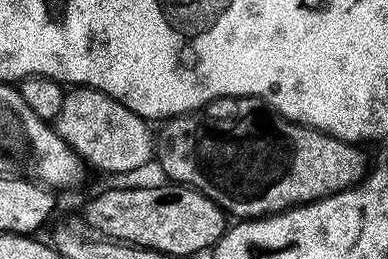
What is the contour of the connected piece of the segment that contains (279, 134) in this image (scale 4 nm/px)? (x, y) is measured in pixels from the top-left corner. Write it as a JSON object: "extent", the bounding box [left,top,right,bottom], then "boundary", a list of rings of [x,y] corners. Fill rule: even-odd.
{"extent":[154,97,370,221],"boundary":[[[233,97],[215,99],[199,111],[177,115],[165,122],[154,139],[154,155],[160,167],[176,185],[193,187],[210,197],[229,216],[240,221],[278,215],[291,207],[301,207],[315,199],[325,199],[348,187],[354,187],[370,170],[367,159],[355,143],[335,139],[313,127],[293,123],[271,110],[262,99]]]}

